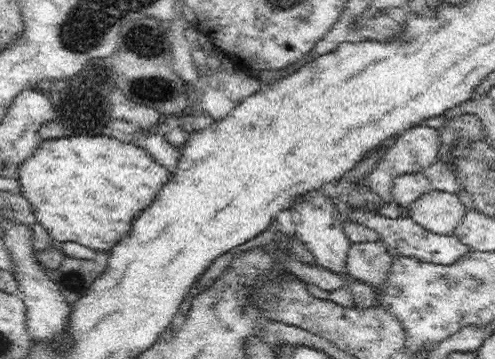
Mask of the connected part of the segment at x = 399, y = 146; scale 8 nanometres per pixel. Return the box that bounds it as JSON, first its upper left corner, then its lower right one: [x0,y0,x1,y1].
[369,125,443,203]

